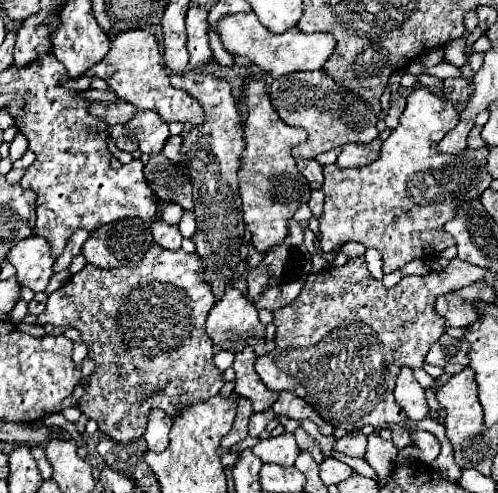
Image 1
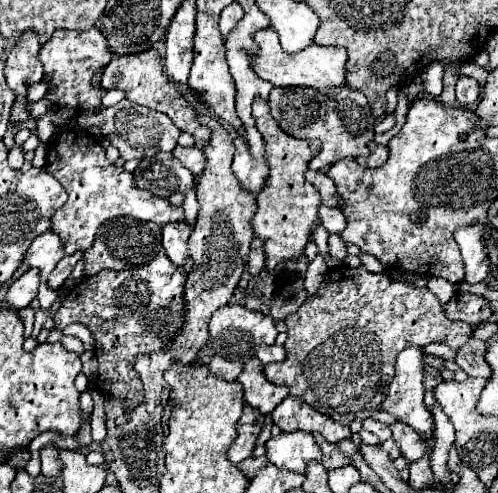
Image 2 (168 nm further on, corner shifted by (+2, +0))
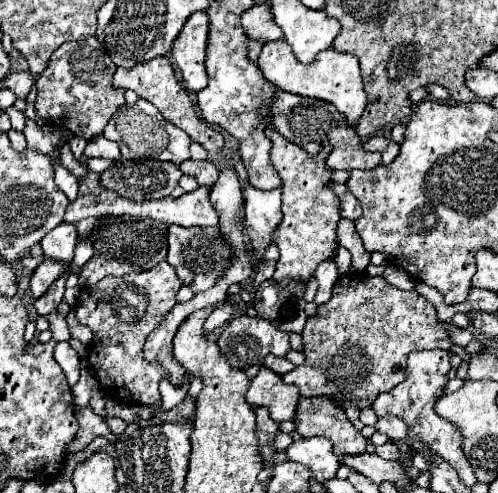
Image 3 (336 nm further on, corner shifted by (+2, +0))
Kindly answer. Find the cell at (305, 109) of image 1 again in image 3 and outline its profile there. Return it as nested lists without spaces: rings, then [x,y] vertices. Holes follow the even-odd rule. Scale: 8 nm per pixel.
[[[288,92],[276,94],[276,104],[274,104],[274,126],[276,130],[296,146],[304,148],[310,154],[318,154],[326,144],[332,146],[332,154],[328,156],[326,164],[332,170],[370,170],[380,164],[380,152],[366,152],[362,148],[360,136],[356,134],[354,126],[348,124],[342,114],[330,106],[328,102],[320,102],[316,98],[304,98]]]

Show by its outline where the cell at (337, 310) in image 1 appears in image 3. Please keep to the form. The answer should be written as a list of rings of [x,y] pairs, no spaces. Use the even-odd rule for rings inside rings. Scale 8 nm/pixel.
[[[350,272],[338,278],[332,288],[330,302],[318,306],[316,318],[308,318],[302,338],[304,338],[304,356],[306,364],[296,366],[290,374],[284,374],[286,384],[296,384],[302,396],[328,396],[338,406],[358,406],[364,408],[376,400],[378,394],[396,388],[406,378],[406,360],[414,350],[432,350],[442,348],[450,350],[452,340],[448,328],[452,324],[438,322],[430,302],[420,296],[416,290],[404,292],[390,286],[382,276],[370,278],[364,272]]]

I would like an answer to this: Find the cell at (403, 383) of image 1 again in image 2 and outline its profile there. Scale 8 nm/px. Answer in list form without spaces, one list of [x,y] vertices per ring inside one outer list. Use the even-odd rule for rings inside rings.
[[[412,346],[412,348],[402,350],[398,354],[398,358],[396,358],[396,376],[392,378],[392,382],[388,386],[388,394],[386,394],[386,400],[382,402],[382,410],[386,410],[392,416],[396,416],[400,422],[406,422],[418,434],[422,434],[426,438],[432,438],[434,418],[430,416],[430,412],[426,410],[426,404],[424,404],[424,384],[422,384],[422,376],[424,376],[422,350],[418,346]]]

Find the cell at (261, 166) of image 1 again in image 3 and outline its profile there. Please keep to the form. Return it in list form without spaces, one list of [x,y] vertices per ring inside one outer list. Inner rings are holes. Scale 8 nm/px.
[[[266,130],[268,138],[272,140],[272,150],[270,150],[270,162],[272,166],[278,170],[284,186],[282,186],[282,214],[284,220],[282,224],[276,228],[274,232],[274,242],[280,250],[280,260],[276,264],[276,272],[274,272],[274,280],[278,282],[278,286],[284,286],[284,282],[304,282],[308,284],[308,280],[314,276],[316,266],[324,260],[330,260],[336,256],[336,248],[338,248],[338,236],[336,236],[336,228],[340,222],[340,206],[338,206],[338,198],[334,194],[334,190],[330,188],[332,184],[332,170],[326,166],[326,158],[330,154],[330,146],[326,146],[320,154],[310,156],[306,154],[300,146],[288,142],[280,132],[274,130]]]

